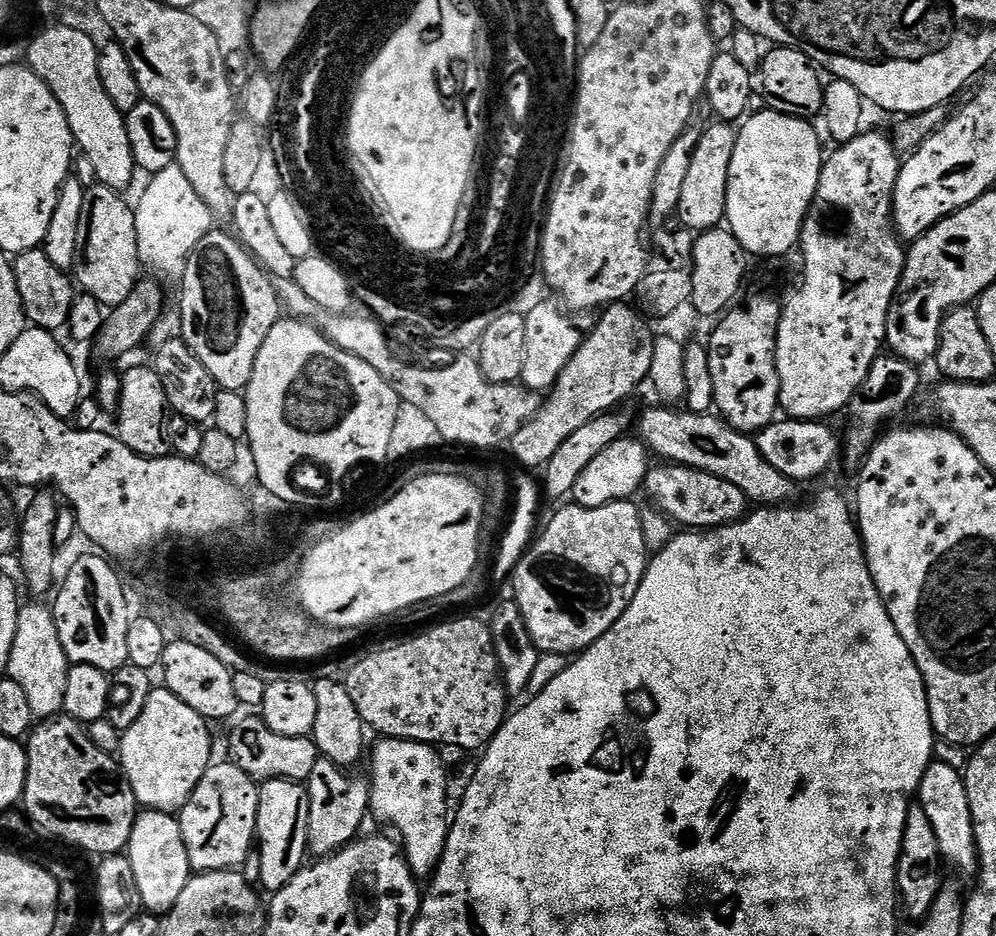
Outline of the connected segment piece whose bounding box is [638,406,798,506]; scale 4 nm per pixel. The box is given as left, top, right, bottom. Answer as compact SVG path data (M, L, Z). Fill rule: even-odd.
M668 406L660 408L648 408L638 416L638 428L640 433L638 439L653 457L661 456L659 459L664 462L674 464L684 464L687 468L697 468L703 472L714 474L718 478L726 478L726 482L734 482L742 494L746 494L749 501L756 506L784 506L796 496L797 481L792 480L786 474L774 470L766 458L758 450L755 439L747 432L739 432L736 428L731 428L719 415L707 412L689 412L687 410L673 410Z

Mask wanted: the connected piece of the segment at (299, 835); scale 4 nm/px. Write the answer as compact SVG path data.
M266 780L259 789L256 840L262 870L258 874L258 884L260 880L259 887L265 893L274 894L282 890L282 886L286 886L286 882L290 882L290 878L294 878L294 874L298 874L306 863L310 798L307 787L294 780Z

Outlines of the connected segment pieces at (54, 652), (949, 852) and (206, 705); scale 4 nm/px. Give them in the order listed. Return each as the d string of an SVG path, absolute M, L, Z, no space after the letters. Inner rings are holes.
M25 603L21 607L18 626L14 634L14 646L10 650L10 658L8 659L7 675L14 682L18 682L18 686L22 686L22 690L26 690L26 698L30 698L30 710L33 717L49 718L63 713L66 674L70 667L70 661L66 650L62 650L62 638L58 638L58 626L56 625L56 620L52 617L51 607L45 606L43 608L40 605L43 603L32 603L36 604Z
M935 762L929 764L920 783L918 803L922 806L922 810L926 810L926 818L930 818L930 826L934 826L934 835L938 838L938 850L943 863L947 867L949 864L950 867L975 877L978 872L978 857L974 822L970 814L970 802L962 773L945 764Z
M173 639L164 651L163 672L163 687L169 688L175 696L182 698L182 702L186 702L190 710L198 710L198 714L205 720L231 721L237 715L235 712L241 704L234 694L233 672L222 666L222 662L214 658L214 654L202 650L202 646L190 646L190 642Z

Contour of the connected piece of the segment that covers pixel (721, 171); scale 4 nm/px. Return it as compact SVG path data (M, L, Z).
M713 122L707 129L701 131L700 141L694 150L694 158L690 158L690 170L682 185L682 198L678 198L676 216L680 224L693 234L708 232L711 228L719 228L726 220L726 190L730 178L730 158L734 158L737 129L731 123Z

